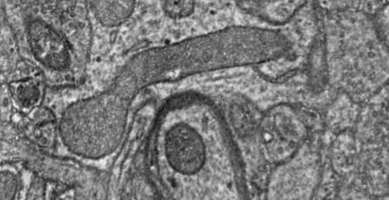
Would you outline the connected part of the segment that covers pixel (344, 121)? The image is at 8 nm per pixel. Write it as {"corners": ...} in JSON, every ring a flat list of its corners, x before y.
{"corners":[[344,91,327,106,323,114,326,130,338,134,344,130,354,131,362,104,355,103]]}

